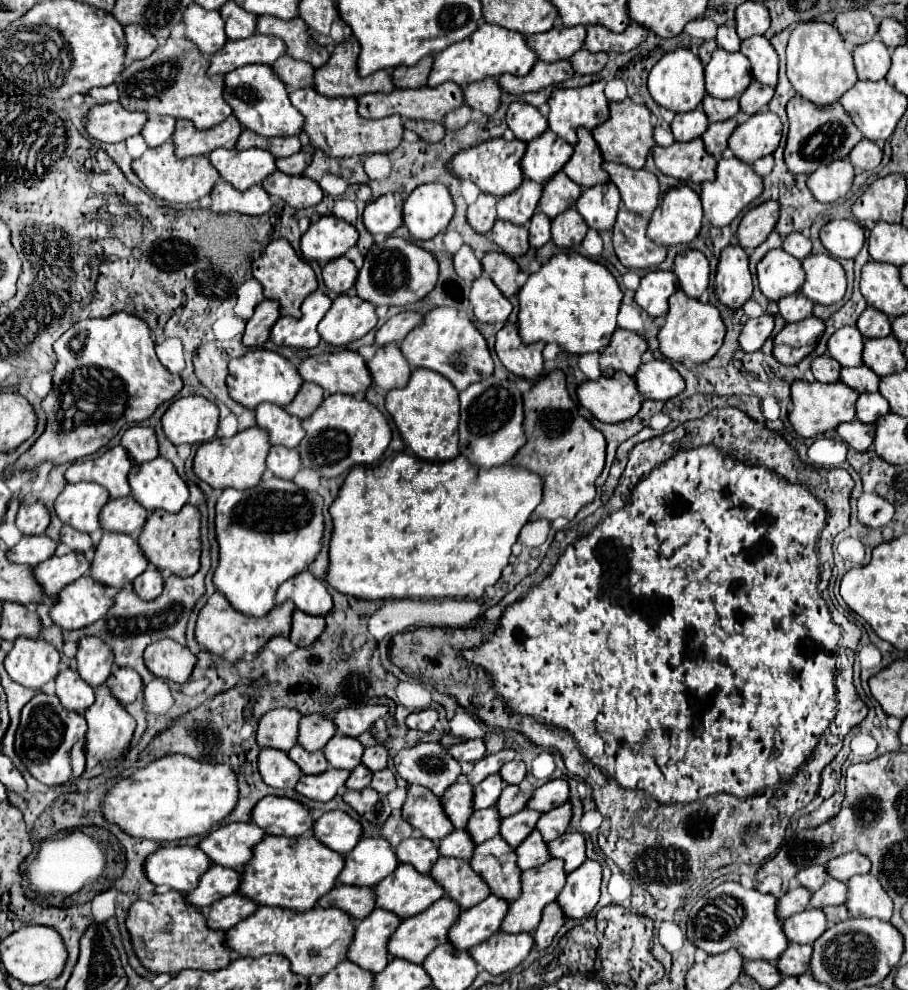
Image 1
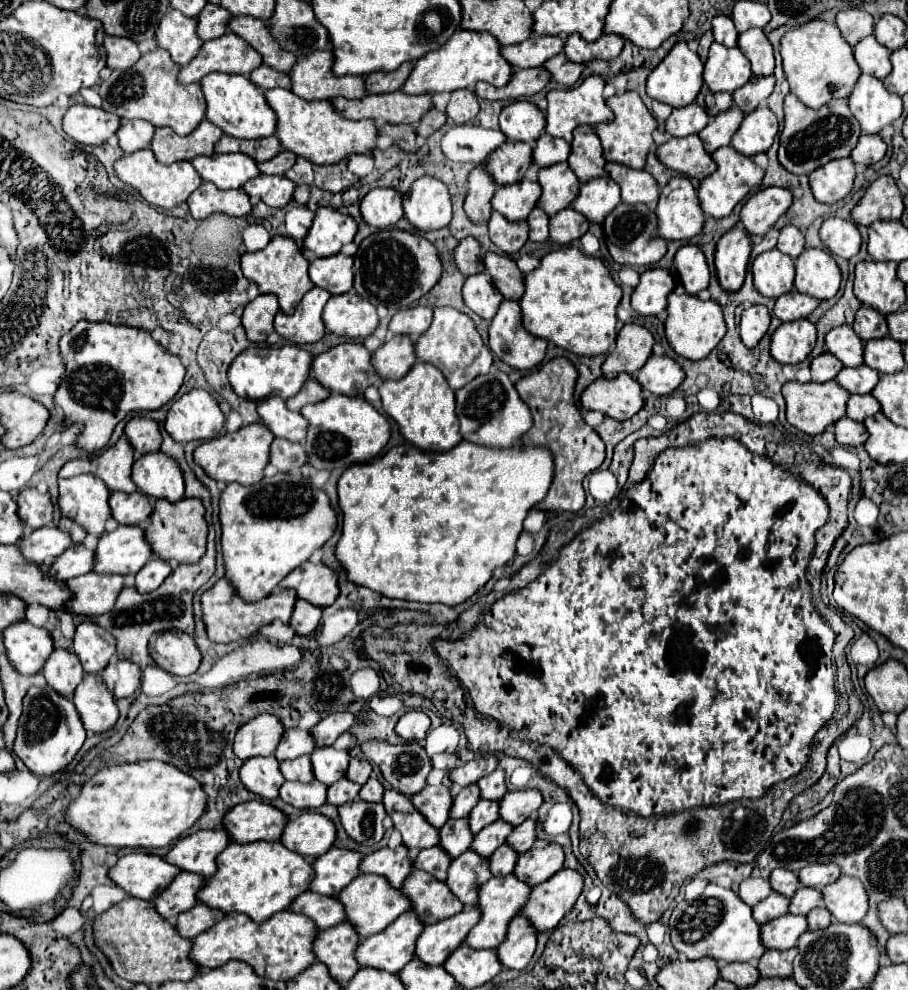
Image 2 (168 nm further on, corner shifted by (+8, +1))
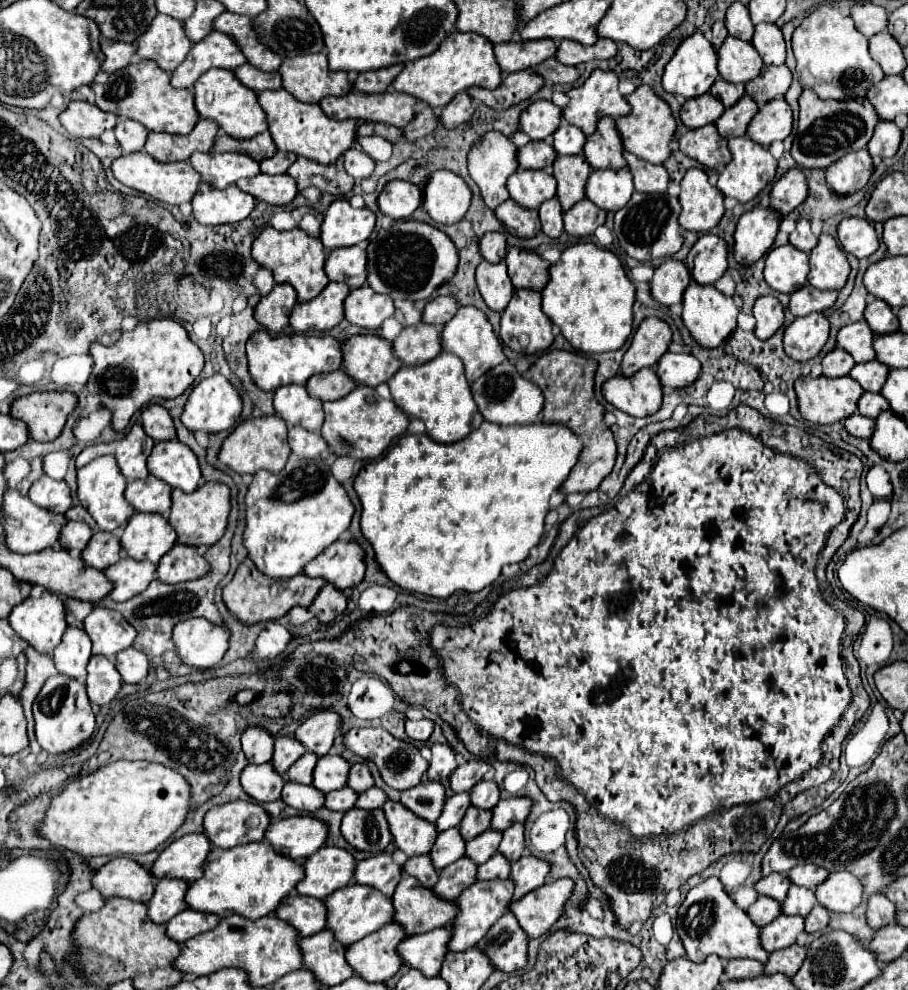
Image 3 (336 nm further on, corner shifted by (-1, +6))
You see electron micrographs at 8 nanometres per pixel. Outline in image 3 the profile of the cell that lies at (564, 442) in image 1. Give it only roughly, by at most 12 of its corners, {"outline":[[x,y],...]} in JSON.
{"outline":[[543,353],[525,373],[553,421],[581,439],[561,493],[589,493],[615,465],[593,395],[597,361]]}

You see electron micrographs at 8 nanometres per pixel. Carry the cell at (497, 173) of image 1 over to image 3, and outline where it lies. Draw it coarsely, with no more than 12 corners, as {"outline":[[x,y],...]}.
{"outline":[[529,141],[517,151],[521,169],[547,169],[557,153],[551,141]]}

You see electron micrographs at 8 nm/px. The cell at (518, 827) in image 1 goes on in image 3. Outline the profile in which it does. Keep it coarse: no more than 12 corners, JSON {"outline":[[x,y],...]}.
{"outline":[[493,829],[467,841],[465,855],[477,865],[497,853],[501,833]]}

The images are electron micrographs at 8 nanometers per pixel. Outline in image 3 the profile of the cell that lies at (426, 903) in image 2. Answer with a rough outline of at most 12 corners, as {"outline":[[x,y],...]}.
{"outline":[[403,877],[393,893],[393,921],[407,937],[445,927],[457,901]]}

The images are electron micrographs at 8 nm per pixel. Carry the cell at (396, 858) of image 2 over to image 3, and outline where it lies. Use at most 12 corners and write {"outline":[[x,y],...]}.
{"outline":[[391,853],[357,863],[353,883],[393,895],[401,865]]}

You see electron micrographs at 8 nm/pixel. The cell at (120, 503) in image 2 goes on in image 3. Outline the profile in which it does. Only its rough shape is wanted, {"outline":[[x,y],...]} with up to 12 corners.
{"outline":[[149,475],[125,489],[135,511],[165,513],[171,487]]}

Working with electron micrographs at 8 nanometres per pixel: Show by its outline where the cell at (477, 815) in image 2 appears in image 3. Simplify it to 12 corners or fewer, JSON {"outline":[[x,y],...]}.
{"outline":[[473,809],[459,825],[465,841],[487,831],[491,809]]}

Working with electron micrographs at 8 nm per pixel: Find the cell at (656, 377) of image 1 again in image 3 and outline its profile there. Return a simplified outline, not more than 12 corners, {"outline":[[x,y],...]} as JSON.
{"outline":[[663,353],[663,387],[689,387],[701,363],[691,353]]}

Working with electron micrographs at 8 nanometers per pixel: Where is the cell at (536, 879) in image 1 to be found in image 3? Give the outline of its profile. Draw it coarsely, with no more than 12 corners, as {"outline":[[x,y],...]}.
{"outline":[[513,879],[457,897],[449,951],[467,951],[509,911]]}

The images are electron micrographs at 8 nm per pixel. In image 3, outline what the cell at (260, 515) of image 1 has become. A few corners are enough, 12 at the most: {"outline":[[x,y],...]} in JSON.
{"outline":[[321,457],[257,471],[243,545],[273,581],[301,573],[353,513]]}

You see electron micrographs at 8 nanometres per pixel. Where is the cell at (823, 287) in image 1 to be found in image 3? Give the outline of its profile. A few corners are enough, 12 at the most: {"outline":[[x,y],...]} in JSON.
{"outline":[[831,235],[809,253],[807,281],[839,291],[849,263]]}

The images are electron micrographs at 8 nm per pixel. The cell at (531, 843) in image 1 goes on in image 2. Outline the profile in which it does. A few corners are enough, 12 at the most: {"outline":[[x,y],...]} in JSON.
{"outline":[[502,844],[490,856],[492,876],[508,876],[518,854]]}

